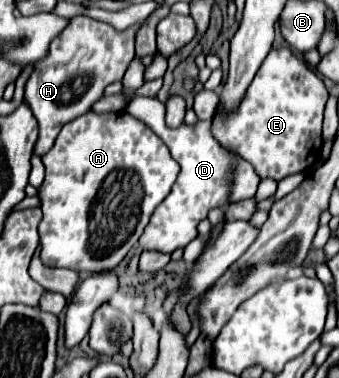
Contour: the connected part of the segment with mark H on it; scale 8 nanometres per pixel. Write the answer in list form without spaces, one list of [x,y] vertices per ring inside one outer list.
[[[75,16],[53,38],[47,56],[35,62],[33,72],[25,82],[25,100],[39,122],[35,154],[47,154],[61,128],[89,112],[89,108],[103,96],[103,90],[111,82],[123,78],[129,62],[135,58],[135,36],[139,28],[141,24],[135,24],[127,30],[115,30],[111,24]]]

